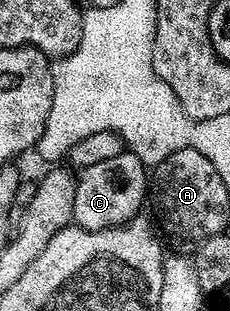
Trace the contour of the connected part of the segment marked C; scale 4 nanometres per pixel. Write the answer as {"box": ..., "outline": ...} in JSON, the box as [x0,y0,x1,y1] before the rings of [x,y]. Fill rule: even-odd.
{"box":[73,150,148,230],"outline":[[[125,150],[118,157],[81,169],[77,177],[73,223],[84,230],[104,230],[129,224],[148,200],[148,168],[134,153]]]}

